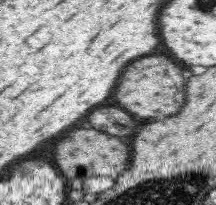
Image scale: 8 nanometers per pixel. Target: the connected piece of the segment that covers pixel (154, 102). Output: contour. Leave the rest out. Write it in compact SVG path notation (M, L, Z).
M166 56L140 58L124 70L116 86L116 102L122 108L126 108L130 114L136 114L140 118L158 118L158 116L178 114L178 110L184 106L184 94L186 94L186 80L182 72L184 70L172 60L168 60Z

